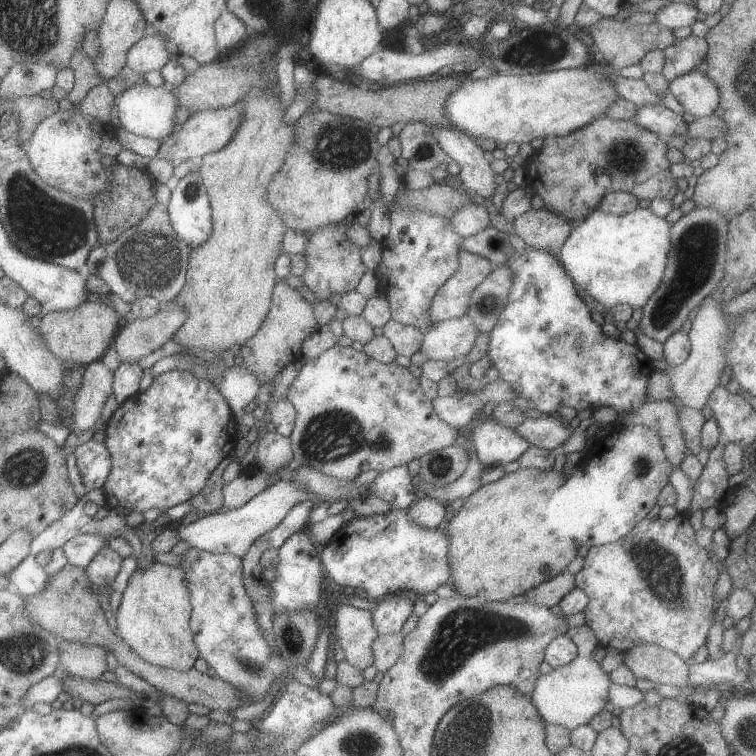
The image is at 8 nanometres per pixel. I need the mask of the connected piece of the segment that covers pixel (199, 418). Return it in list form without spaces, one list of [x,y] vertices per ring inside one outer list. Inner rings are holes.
[[[179,369],[167,370],[151,378],[151,380],[145,381],[145,384],[137,393],[133,394],[128,400],[125,400],[125,403],[119,404],[119,407],[108,418],[103,430],[104,445],[111,457],[111,468],[102,486],[104,502],[109,510],[116,512],[122,517],[126,514],[131,514],[131,512],[142,513],[151,508],[157,508],[157,510],[165,512],[172,506],[193,498],[193,496],[201,492],[201,488],[205,486],[207,478],[211,476],[211,471],[217,464],[236,450],[236,442],[238,441],[235,418],[233,417],[227,401],[217,392],[215,386],[213,386],[211,382],[207,382],[207,380],[201,380],[190,372]]]

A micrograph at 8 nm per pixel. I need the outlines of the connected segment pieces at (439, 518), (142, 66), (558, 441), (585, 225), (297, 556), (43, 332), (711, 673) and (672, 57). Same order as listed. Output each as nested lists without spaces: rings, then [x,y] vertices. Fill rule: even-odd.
[[[426,495],[423,498],[416,498],[407,509],[409,520],[415,522],[421,528],[438,528],[442,526],[449,513],[446,504]]]
[[[156,32],[135,41],[125,54],[125,64],[133,72],[143,75],[150,70],[160,70],[171,58],[165,46],[165,38]]]
[[[541,415],[539,418],[527,419],[525,422],[517,424],[514,430],[530,445],[554,451],[560,450],[572,434],[569,426],[564,426],[551,415]]]
[[[637,207],[627,214],[617,216],[595,210],[575,223],[558,252],[558,260],[577,288],[583,289],[603,306],[610,308],[618,304],[626,304],[632,310],[643,308],[663,278],[667,252],[671,248],[669,228],[671,225],[665,218],[656,216],[649,208]]]
[[[296,532],[285,539],[278,547],[278,564],[275,570],[275,578],[269,581],[271,588],[271,600],[269,606],[275,612],[299,612],[299,610],[313,609],[319,602],[319,584],[321,584],[321,562],[320,547],[318,544],[311,544],[307,533]]]
[[[85,301],[73,310],[58,310],[43,314],[36,327],[47,350],[60,361],[67,360],[73,365],[88,365],[100,360],[105,349],[112,344],[122,321],[113,308],[101,302]]]
[[[735,650],[724,653],[717,660],[706,660],[701,663],[689,665],[687,682],[690,685],[729,684],[733,691],[750,692],[751,684],[747,673],[740,670],[735,664]]]
[[[689,35],[676,40],[671,46],[662,50],[665,60],[660,70],[663,78],[669,82],[681,74],[697,69],[707,54],[707,43],[704,38]]]

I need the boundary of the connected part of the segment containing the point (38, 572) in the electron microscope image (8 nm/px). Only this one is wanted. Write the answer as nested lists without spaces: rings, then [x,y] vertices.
[[[27,555],[13,570],[9,570],[3,576],[14,589],[21,596],[35,596],[41,590],[45,590],[49,575],[41,568],[34,555]]]

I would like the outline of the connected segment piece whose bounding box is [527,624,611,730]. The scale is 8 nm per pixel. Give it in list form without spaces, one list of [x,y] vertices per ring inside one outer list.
[[[587,624],[569,627],[565,635],[574,641],[577,656],[569,664],[552,668],[551,672],[537,676],[535,688],[527,696],[543,722],[561,725],[571,730],[587,725],[597,712],[605,709],[604,704],[607,702],[607,690],[611,686],[611,681],[593,659],[592,651],[599,642],[591,628]]]

